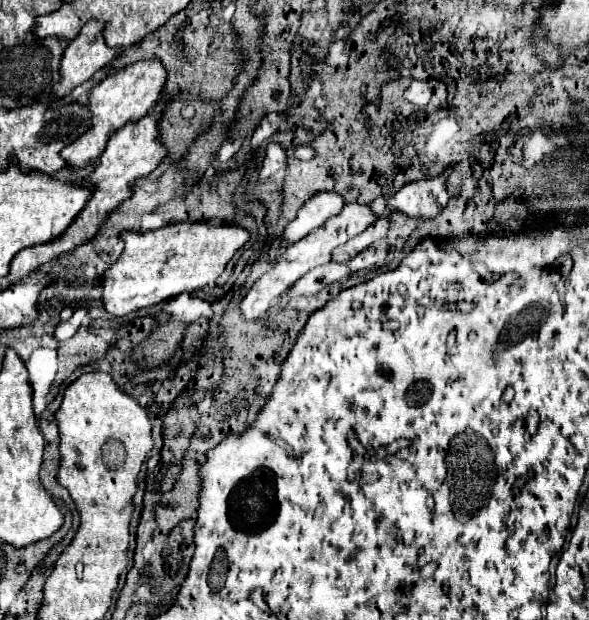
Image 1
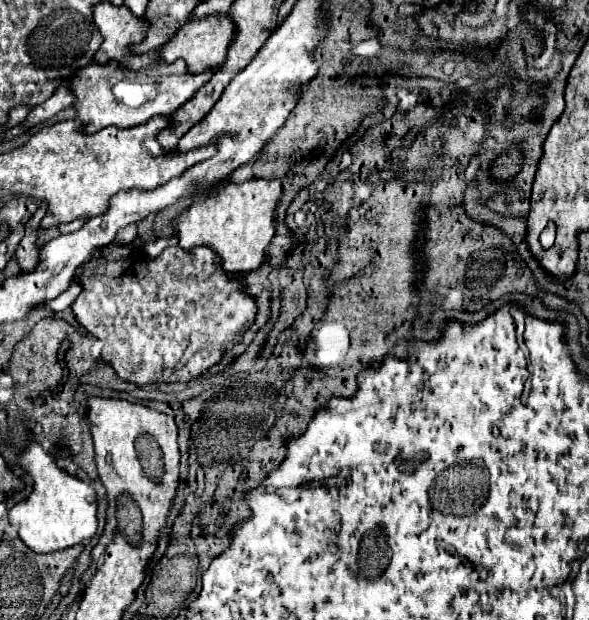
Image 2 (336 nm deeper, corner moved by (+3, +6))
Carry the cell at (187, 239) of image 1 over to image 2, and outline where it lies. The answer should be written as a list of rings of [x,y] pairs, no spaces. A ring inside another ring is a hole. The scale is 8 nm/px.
[[[246,180],[242,184],[226,184],[202,202],[192,204],[174,220],[178,246],[186,252],[208,246],[218,254],[220,268],[228,274],[256,270],[264,262],[266,248],[274,236],[274,208],[282,192],[280,180]]]

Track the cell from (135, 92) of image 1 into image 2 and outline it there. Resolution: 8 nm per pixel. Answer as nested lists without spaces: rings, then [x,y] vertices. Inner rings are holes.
[[[206,16],[202,20],[188,20],[166,44],[162,44],[156,50],[156,58],[160,62],[174,62],[174,60],[182,58],[186,62],[188,74],[196,76],[202,72],[210,72],[212,68],[216,68],[218,64],[224,62],[230,40],[232,40],[232,22],[226,16],[224,18]]]

